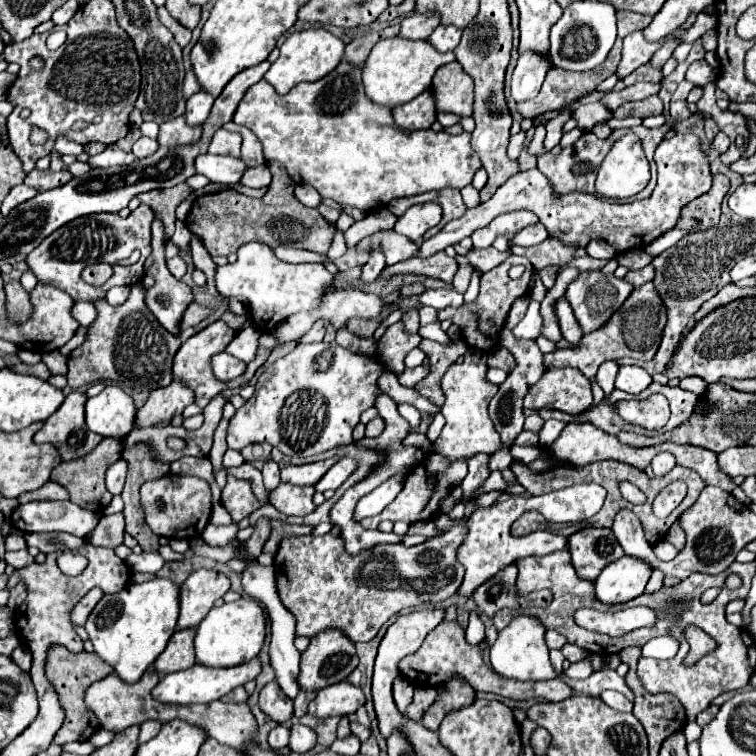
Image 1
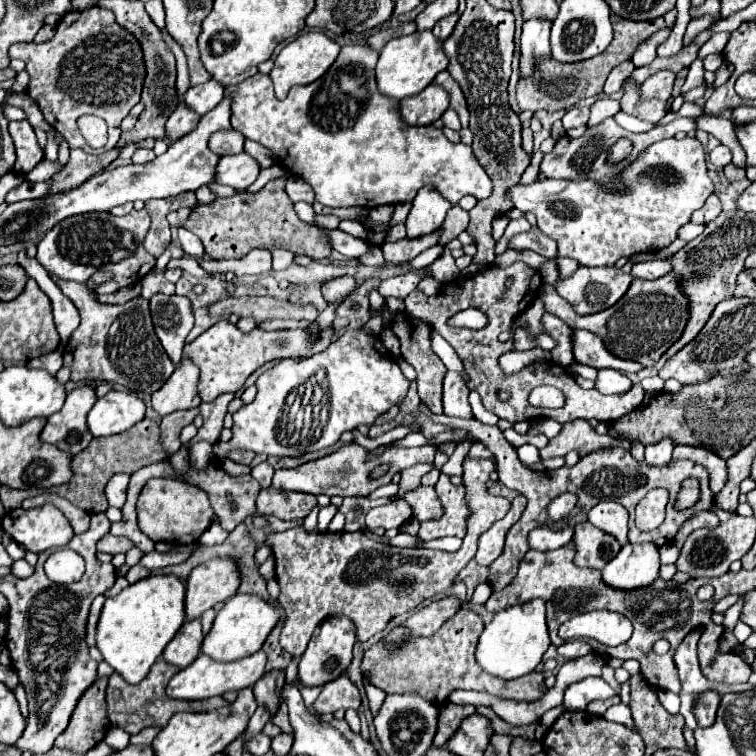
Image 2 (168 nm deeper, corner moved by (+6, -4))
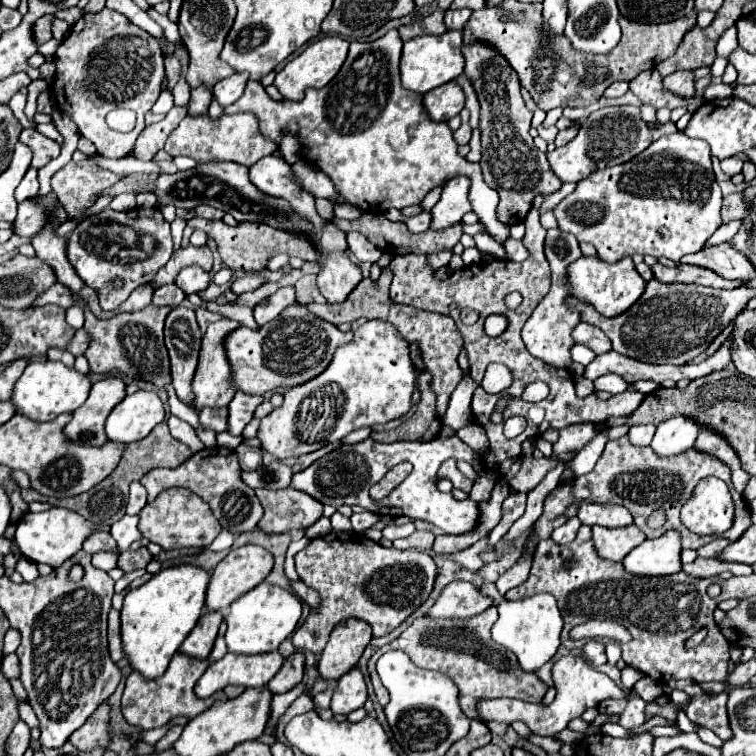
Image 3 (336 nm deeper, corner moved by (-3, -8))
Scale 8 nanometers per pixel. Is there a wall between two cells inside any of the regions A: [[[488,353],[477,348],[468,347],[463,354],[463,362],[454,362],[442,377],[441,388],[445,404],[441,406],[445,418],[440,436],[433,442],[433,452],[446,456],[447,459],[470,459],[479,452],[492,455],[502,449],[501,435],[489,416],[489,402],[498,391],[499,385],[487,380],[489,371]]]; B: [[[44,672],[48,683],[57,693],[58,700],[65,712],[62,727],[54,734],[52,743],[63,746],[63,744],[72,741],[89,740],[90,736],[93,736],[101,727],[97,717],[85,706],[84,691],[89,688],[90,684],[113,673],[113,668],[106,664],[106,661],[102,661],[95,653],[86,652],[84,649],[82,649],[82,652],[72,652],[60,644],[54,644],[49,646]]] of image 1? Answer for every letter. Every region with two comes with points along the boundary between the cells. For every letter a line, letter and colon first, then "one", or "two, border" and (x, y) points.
A: one
B: one

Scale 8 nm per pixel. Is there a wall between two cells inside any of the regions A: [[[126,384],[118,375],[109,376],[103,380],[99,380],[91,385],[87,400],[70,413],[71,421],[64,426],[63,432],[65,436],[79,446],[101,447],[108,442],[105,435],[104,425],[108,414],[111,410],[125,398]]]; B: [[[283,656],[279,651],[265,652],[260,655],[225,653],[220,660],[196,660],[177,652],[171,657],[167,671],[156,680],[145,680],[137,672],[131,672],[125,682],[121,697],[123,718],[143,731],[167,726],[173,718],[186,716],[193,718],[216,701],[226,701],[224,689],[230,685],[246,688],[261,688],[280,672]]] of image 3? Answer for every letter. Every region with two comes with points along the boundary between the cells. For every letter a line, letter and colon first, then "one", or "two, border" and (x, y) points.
A: one
B: two, border (210, 661), (196, 680), (193, 691), (202, 698), (208, 697), (219, 690), (223, 691)

